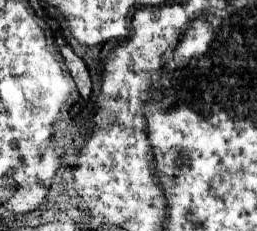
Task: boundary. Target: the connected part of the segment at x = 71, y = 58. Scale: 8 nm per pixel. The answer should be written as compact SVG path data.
M69 44L61 50L61 54L63 54L63 58L65 58L65 64L71 68L73 80L75 80L77 88L81 90L81 98L87 98L89 92L91 92L91 78L89 78L89 72L87 72L85 62L71 50Z

